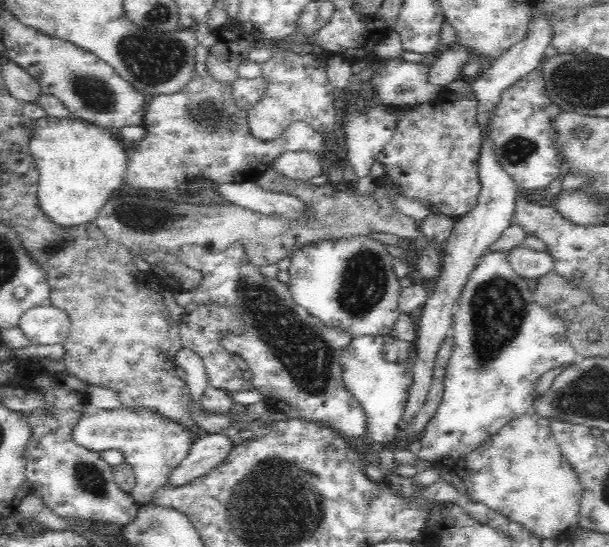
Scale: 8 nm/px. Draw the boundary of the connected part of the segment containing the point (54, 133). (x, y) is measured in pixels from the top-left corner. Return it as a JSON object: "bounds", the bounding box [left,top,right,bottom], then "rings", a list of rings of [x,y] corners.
{"bounds":[29,116,129,226],"rings":[[[43,116],[35,123],[29,146],[38,173],[39,207],[53,223],[59,225],[71,226],[93,221],[97,211],[107,204],[113,190],[121,186],[125,177],[129,154],[123,142],[115,138],[108,129],[83,119]]]}

